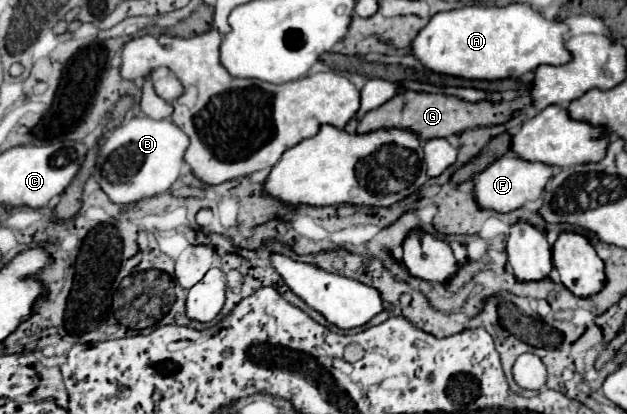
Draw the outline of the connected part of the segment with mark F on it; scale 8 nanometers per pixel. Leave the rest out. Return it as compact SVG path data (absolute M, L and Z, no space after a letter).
M508 152L502 158L498 158L494 164L490 164L484 172L478 174L478 184L474 188L476 202L480 208L490 208L496 212L516 210L516 208L524 206L524 202L538 200L542 196L546 184L550 182L550 176L554 176L552 166L540 164L540 162L528 162L528 160L522 160L520 156L516 156L514 152Z

